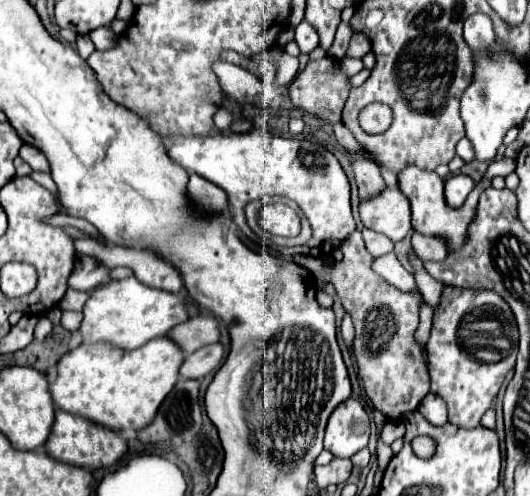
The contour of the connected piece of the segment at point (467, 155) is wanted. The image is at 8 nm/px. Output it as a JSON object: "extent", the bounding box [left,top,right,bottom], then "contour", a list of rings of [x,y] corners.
{"extent":[456,138,474,162],"contour":[[[462,138],[458,144],[456,144],[456,154],[464,160],[464,162],[472,162],[474,160],[474,150],[472,150],[472,144],[468,138]]]}

